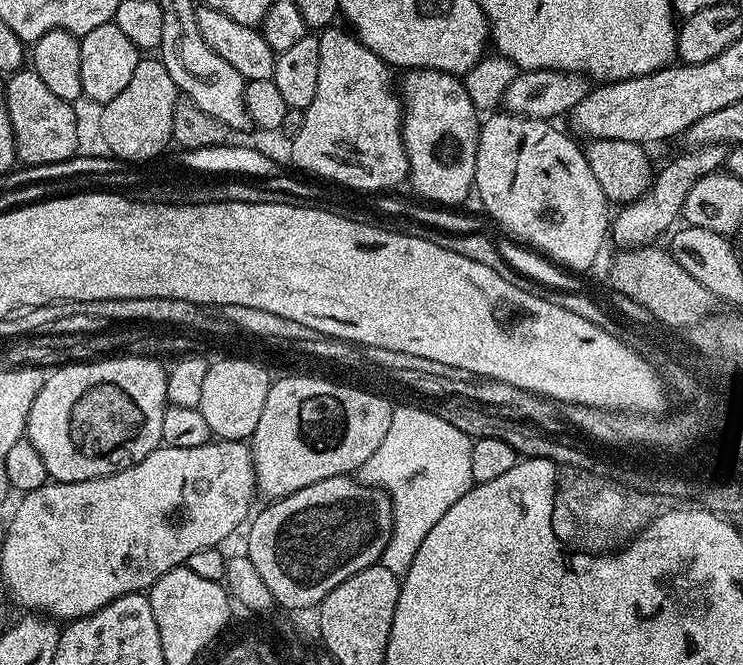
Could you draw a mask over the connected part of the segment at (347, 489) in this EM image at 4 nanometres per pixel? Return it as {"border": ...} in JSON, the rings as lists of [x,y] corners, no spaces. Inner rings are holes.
{"border":[[[352,474],[314,482],[294,494],[273,499],[269,504],[272,504],[269,508],[262,509],[260,513],[257,511],[247,525],[246,554],[250,562],[254,562],[262,582],[266,582],[273,601],[287,610],[316,608],[326,594],[334,590],[334,586],[342,586],[342,582],[358,574],[358,570],[381,563],[392,537],[392,500],[388,493]]]}

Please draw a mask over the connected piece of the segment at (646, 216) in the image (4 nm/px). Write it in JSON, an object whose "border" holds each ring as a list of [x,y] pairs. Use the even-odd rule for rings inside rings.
{"border":[[[723,143],[689,147],[685,151],[681,156],[670,161],[668,168],[662,169],[661,172],[659,169],[658,175],[645,195],[639,200],[632,201],[631,204],[623,205],[617,216],[615,213],[610,224],[610,236],[612,240],[614,238],[620,243],[621,249],[648,246],[659,241],[656,239],[664,231],[667,233],[681,219],[684,196],[690,190],[690,186],[694,186],[698,178],[711,172],[719,172],[725,167],[726,148]]]}

